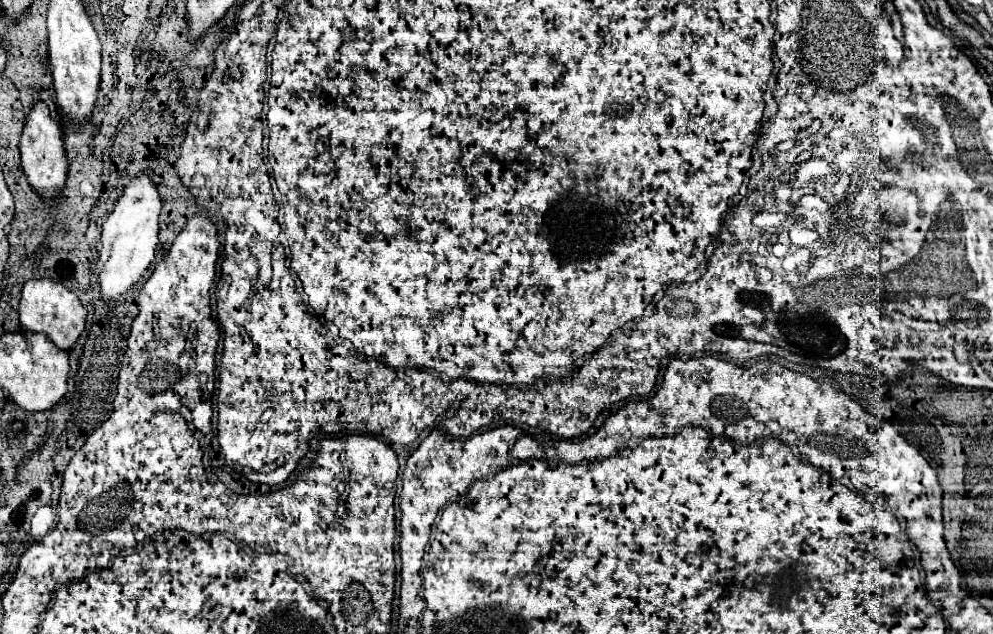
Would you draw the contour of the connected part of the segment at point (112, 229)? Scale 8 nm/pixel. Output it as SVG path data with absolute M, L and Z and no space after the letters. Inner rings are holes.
M137 177L125 187L123 197L117 201L111 215L103 221L101 233L101 249L99 261L95 263L95 273L99 277L101 297L105 301L115 301L123 293L127 293L139 277L147 271L149 263L155 259L157 247L157 233L159 233L159 211L161 211L161 197L153 183L147 177Z

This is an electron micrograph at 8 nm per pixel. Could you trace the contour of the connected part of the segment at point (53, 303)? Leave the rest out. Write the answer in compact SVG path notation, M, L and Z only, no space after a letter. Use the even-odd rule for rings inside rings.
M31 279L23 287L19 301L21 329L31 333L45 333L63 351L69 351L75 345L77 337L83 333L85 315L87 311L83 309L77 295L67 287L63 287L61 283L55 283L51 279Z

